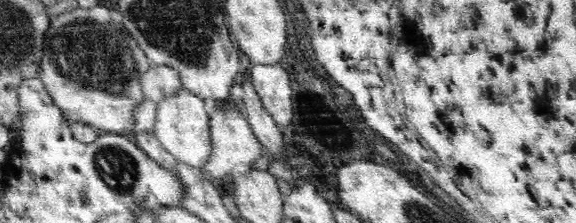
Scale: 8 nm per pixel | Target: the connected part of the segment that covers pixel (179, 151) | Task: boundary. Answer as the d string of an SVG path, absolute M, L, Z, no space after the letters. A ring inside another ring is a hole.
M184 87L174 97L168 97L157 105L157 118L153 130L160 143L178 162L202 168L212 153L212 130L210 115L206 112L204 99Z

